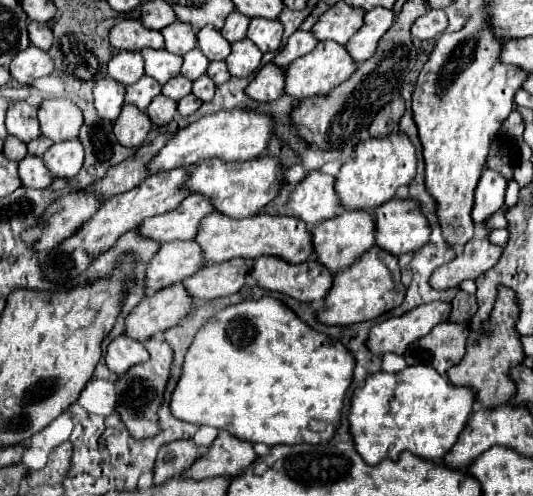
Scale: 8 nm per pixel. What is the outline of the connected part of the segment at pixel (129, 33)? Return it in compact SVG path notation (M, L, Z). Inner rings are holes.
M124 20L110 30L110 44L118 50L164 48L164 36L158 30L146 28L140 20Z

